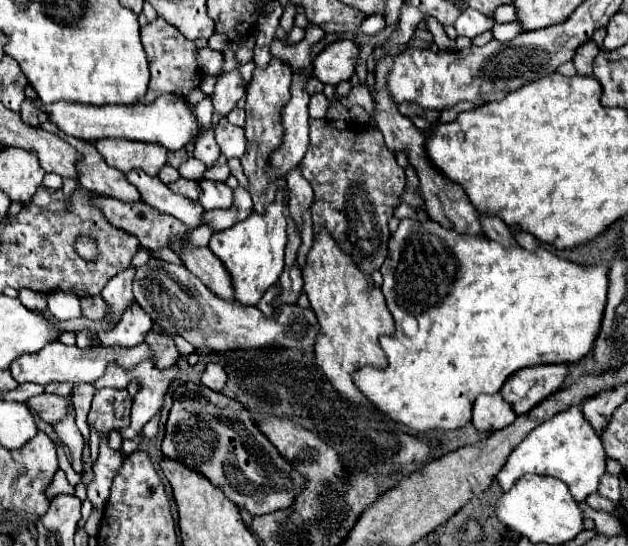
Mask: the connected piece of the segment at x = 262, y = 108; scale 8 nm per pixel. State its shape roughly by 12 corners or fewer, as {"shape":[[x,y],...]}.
{"shape":[[278,59],[254,69],[246,95],[246,151],[240,157],[254,213],[286,181],[266,179],[282,141],[282,107],[292,69]]}

